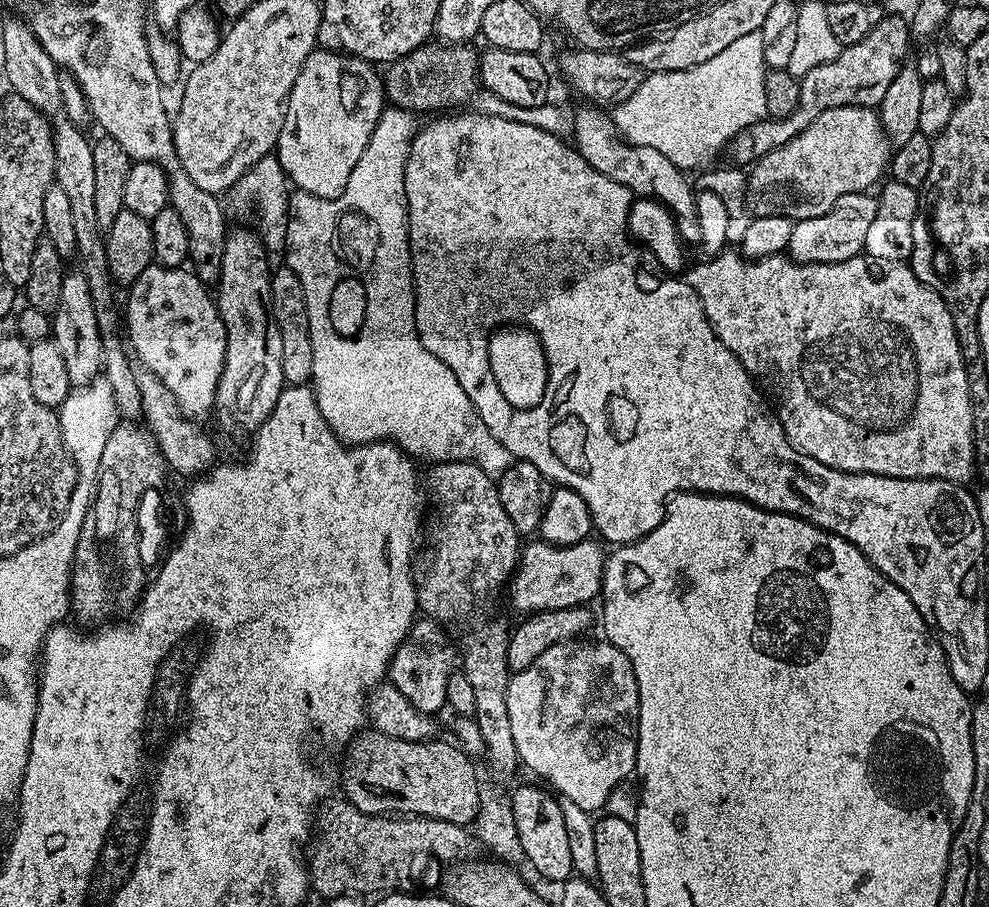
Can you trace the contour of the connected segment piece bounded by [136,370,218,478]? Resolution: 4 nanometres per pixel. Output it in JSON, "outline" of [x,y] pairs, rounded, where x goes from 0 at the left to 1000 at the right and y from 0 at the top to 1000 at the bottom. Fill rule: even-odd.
{"outline":[[[149,408],[139,409],[140,434],[144,434],[144,463],[154,481],[158,484],[158,491],[166,502],[166,510],[174,516],[182,525],[189,527],[201,527],[219,510],[220,494],[214,485],[205,476],[203,469],[190,459],[184,456],[176,434],[168,430],[168,426],[155,410]]]}

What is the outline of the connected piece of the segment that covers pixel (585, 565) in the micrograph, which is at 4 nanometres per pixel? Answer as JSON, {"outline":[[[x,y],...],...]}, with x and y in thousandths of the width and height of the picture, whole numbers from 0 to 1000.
{"outline":[[[596,593],[575,604],[541,599],[529,601],[525,623],[516,641],[518,666],[526,677],[595,668],[602,657],[604,660],[608,656],[613,604],[606,594]]]}

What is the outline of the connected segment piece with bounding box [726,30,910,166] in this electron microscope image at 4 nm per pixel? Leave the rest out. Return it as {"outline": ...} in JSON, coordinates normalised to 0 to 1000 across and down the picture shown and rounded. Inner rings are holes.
{"outline":[[[880,33],[880,37],[876,37],[876,42],[872,42],[872,46],[850,52],[849,58],[842,67],[825,73],[815,83],[808,85],[810,103],[803,123],[785,131],[774,130],[754,139],[754,143],[750,143],[736,157],[734,172],[740,175],[737,178],[744,183],[763,181],[775,170],[779,170],[779,165],[787,165],[787,161],[795,161],[795,157],[799,157],[804,150],[811,148],[811,143],[815,143],[815,139],[819,139],[819,135],[823,135],[823,130],[835,126],[835,121],[843,121],[851,117],[885,120],[892,112],[892,107],[895,106],[896,98],[900,96],[900,90],[904,90],[908,77],[916,69],[914,61],[918,57],[920,35],[902,35],[902,40],[886,40],[886,71],[882,71],[882,40],[886,40],[886,35]]]}

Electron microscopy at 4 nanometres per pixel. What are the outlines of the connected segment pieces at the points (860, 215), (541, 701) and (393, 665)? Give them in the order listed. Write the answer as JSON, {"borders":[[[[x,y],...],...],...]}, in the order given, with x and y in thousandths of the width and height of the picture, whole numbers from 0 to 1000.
{"borders":[[[[881,211],[851,214],[835,236],[804,244],[796,281],[808,291],[846,291],[869,282],[874,278],[876,258],[884,246],[884,236],[888,236],[888,219]]],[[[571,705],[556,712],[548,725],[540,725],[532,739],[518,741],[512,761],[512,785],[516,787],[516,809],[520,809],[525,841],[551,856],[553,863],[566,878],[576,880],[580,889],[603,897],[610,892],[613,880],[617,880],[617,871],[632,863],[643,850],[643,793],[647,771],[637,725],[614,705],[595,705]]],[[[422,682],[411,699],[408,707],[402,712],[392,735],[391,749],[394,753],[402,761],[406,761],[406,765],[411,765],[411,770],[415,770],[415,774],[419,774],[423,783],[434,787],[450,784],[453,774],[451,752],[455,752],[463,732],[462,716],[459,710],[459,716],[457,716],[452,699],[454,700],[440,684]]]]}

